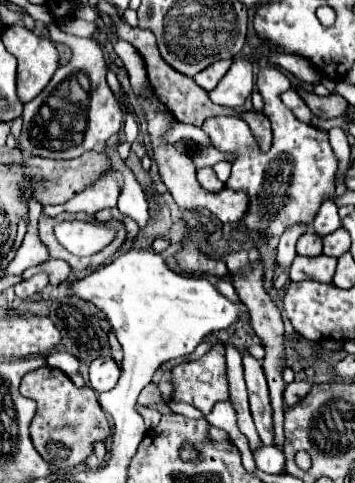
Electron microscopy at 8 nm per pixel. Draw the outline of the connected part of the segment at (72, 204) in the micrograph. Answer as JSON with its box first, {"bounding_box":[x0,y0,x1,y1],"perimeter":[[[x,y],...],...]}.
{"bounding_box":[43,167,123,215],"perimeter":[[[111,167],[99,181],[95,181],[89,189],[77,193],[63,205],[45,205],[43,215],[59,215],[59,213],[87,213],[95,215],[99,209],[115,207],[119,189],[123,183],[123,175],[119,169]]]}

